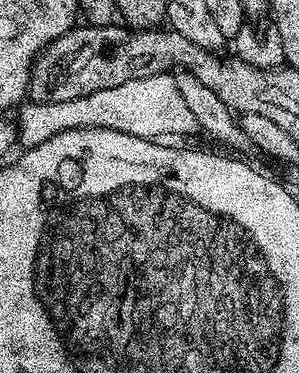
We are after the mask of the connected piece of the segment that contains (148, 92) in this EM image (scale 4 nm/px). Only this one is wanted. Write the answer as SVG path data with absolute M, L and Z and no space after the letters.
M158 74L141 80L129 80L129 84L117 84L117 88L101 88L101 92L93 92L89 96L77 96L77 100L61 100L60 102L28 101L17 110L18 145L30 148L45 144L45 140L53 140L61 132L80 130L81 128L113 128L125 132L129 136L149 138L152 140L167 140L170 134L200 133L199 125L193 116L193 111L185 104L181 92L177 92L177 84L171 74Z

